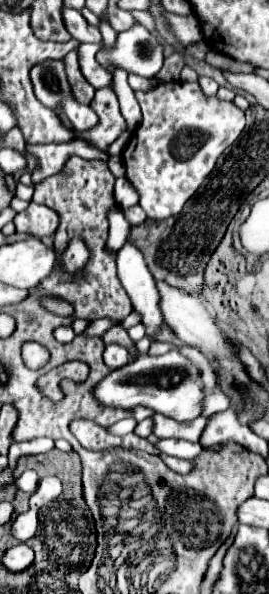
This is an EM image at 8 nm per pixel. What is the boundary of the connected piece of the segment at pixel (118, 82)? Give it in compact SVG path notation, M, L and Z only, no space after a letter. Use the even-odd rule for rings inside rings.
M116 69L113 72L113 90L118 97L120 110L129 130L135 130L141 123L142 113L135 92L129 86L128 73L125 70Z

